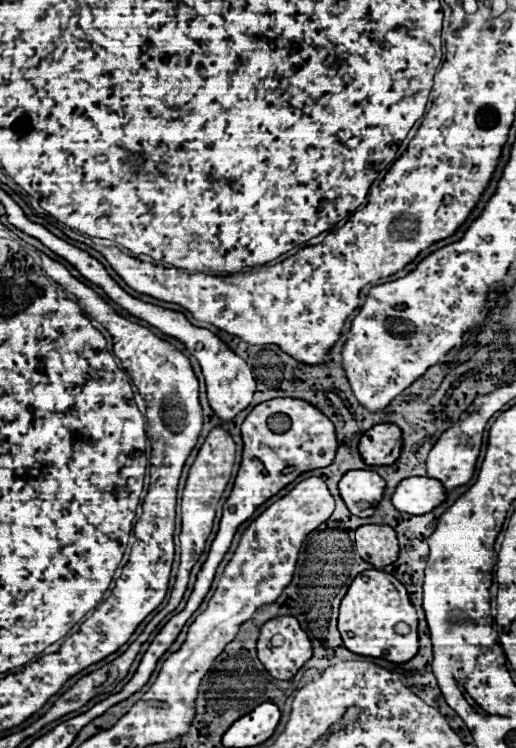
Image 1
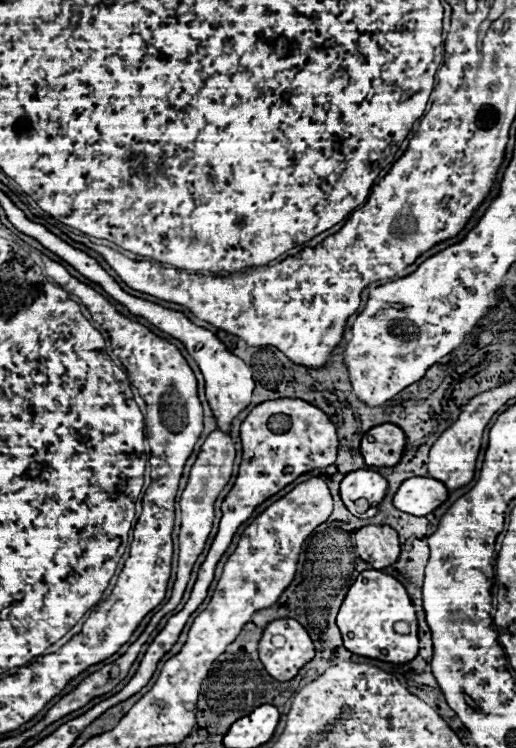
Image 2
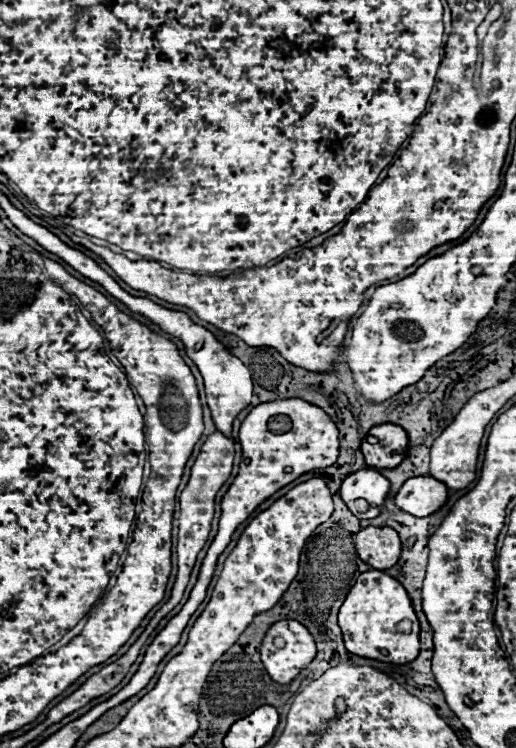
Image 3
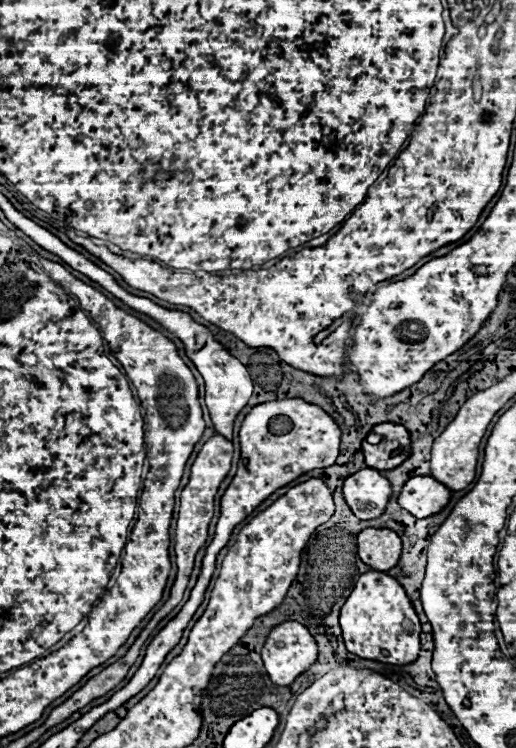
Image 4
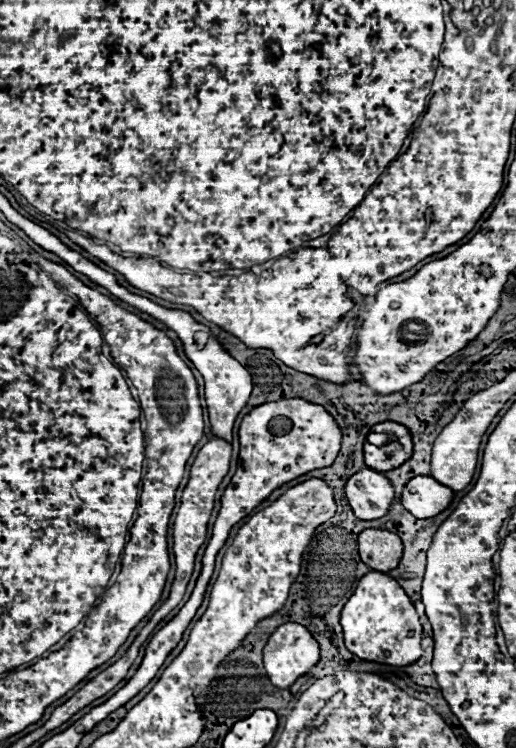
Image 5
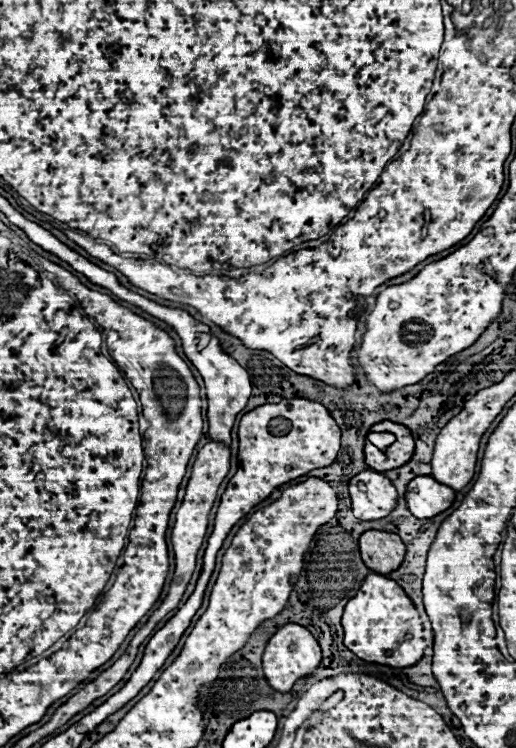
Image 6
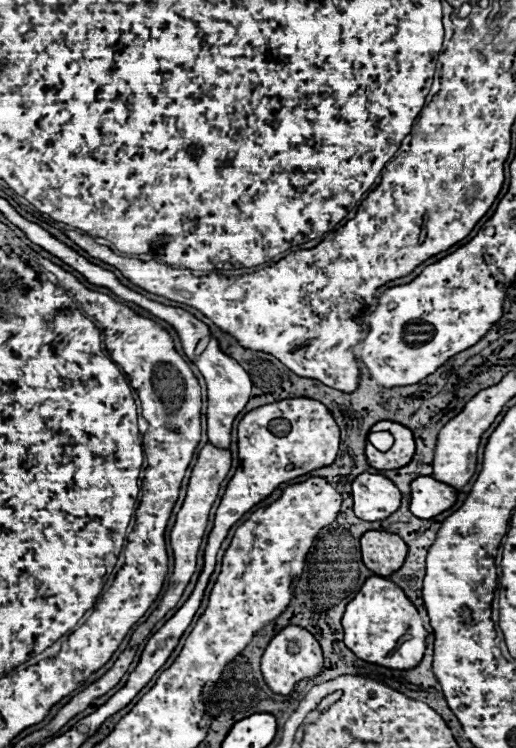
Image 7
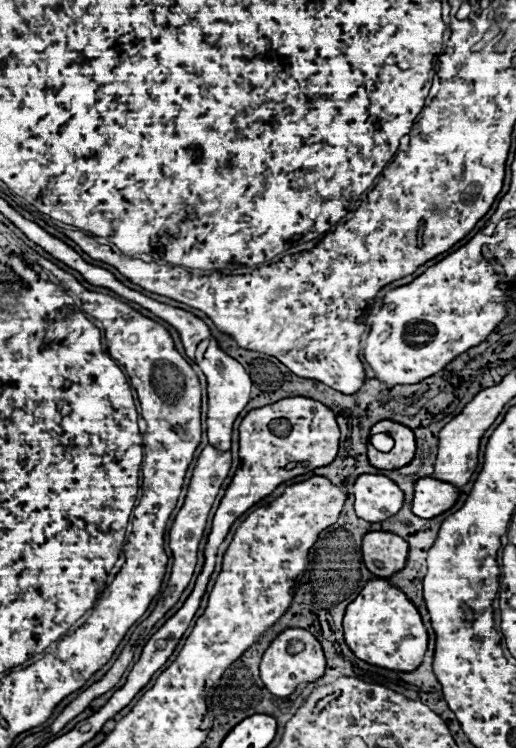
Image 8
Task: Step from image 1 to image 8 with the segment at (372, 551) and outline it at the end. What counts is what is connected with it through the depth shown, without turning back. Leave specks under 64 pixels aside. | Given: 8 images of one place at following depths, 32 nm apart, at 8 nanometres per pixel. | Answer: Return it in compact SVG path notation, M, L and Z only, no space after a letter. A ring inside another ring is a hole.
M370 532L362 540L362 556L366 568L378 578L390 578L406 566L408 542L390 532ZM374 562L384 562L384 568L378 568Z

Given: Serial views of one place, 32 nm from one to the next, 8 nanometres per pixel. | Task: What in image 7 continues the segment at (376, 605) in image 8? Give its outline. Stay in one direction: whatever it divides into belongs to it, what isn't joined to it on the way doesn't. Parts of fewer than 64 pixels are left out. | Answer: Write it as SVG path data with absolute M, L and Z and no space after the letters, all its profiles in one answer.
M370 576L356 598L346 606L344 644L364 662L390 666L394 670L410 670L418 666L426 650L426 630L416 606L388 578Z

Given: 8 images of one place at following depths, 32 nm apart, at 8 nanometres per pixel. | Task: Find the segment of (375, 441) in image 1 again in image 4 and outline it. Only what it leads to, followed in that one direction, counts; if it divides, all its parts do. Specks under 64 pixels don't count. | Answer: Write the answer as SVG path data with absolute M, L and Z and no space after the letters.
M384 422L374 426L372 432L382 434L384 440L380 444L368 444L368 442L362 444L368 468L392 470L410 456L410 434L402 424Z

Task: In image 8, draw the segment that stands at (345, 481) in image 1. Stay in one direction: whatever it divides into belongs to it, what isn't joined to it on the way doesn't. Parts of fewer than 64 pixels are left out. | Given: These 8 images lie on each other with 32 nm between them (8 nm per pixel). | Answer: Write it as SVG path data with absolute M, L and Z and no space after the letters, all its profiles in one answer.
M362 474L354 484L354 510L366 522L384 522L404 502L404 492L382 474Z

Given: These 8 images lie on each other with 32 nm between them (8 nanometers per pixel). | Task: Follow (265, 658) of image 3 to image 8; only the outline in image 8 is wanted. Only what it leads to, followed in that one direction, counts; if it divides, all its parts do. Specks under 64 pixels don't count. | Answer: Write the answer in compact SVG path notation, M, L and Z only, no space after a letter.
M288 628L284 630L264 652L260 662L260 678L266 686L266 690L278 698L288 698L298 684L302 682L314 682L322 678L326 672L326 660L320 642L302 628Z

